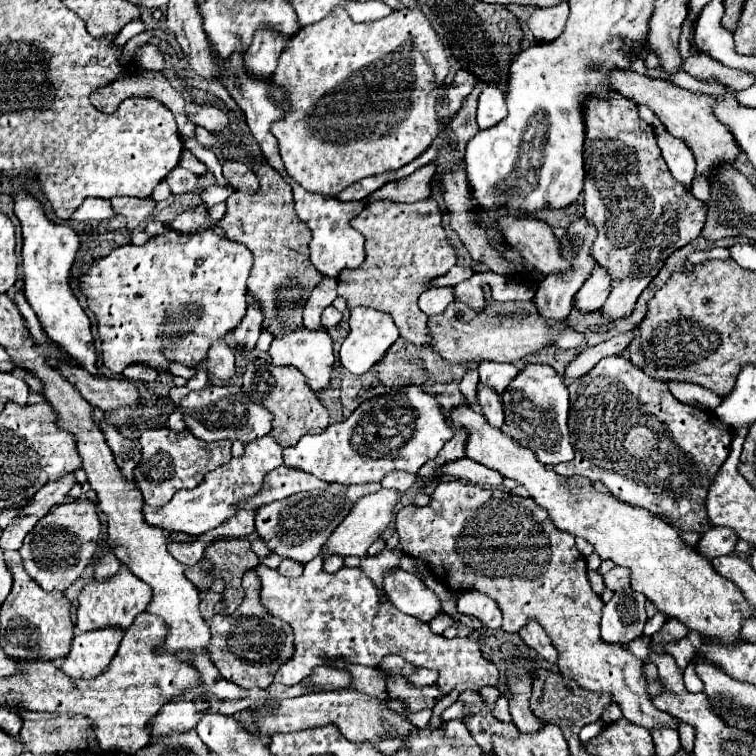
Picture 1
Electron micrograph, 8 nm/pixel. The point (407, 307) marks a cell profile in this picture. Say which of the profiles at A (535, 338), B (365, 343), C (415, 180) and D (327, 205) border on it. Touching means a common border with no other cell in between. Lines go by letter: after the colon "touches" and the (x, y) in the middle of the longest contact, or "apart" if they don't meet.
A: touches (428, 330)
B: touches (382, 311)
C: touches (388, 199)
D: touches (363, 245)

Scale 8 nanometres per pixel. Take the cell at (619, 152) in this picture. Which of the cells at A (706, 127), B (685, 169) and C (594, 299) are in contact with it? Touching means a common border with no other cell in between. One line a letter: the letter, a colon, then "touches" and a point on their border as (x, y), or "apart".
A: touches (625, 96)
B: touches (660, 149)
C: touches (610, 282)

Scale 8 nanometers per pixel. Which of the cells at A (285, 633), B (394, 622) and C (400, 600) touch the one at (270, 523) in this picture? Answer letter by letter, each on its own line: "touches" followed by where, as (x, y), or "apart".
A: apart
B: touches (313, 558)
C: apart

